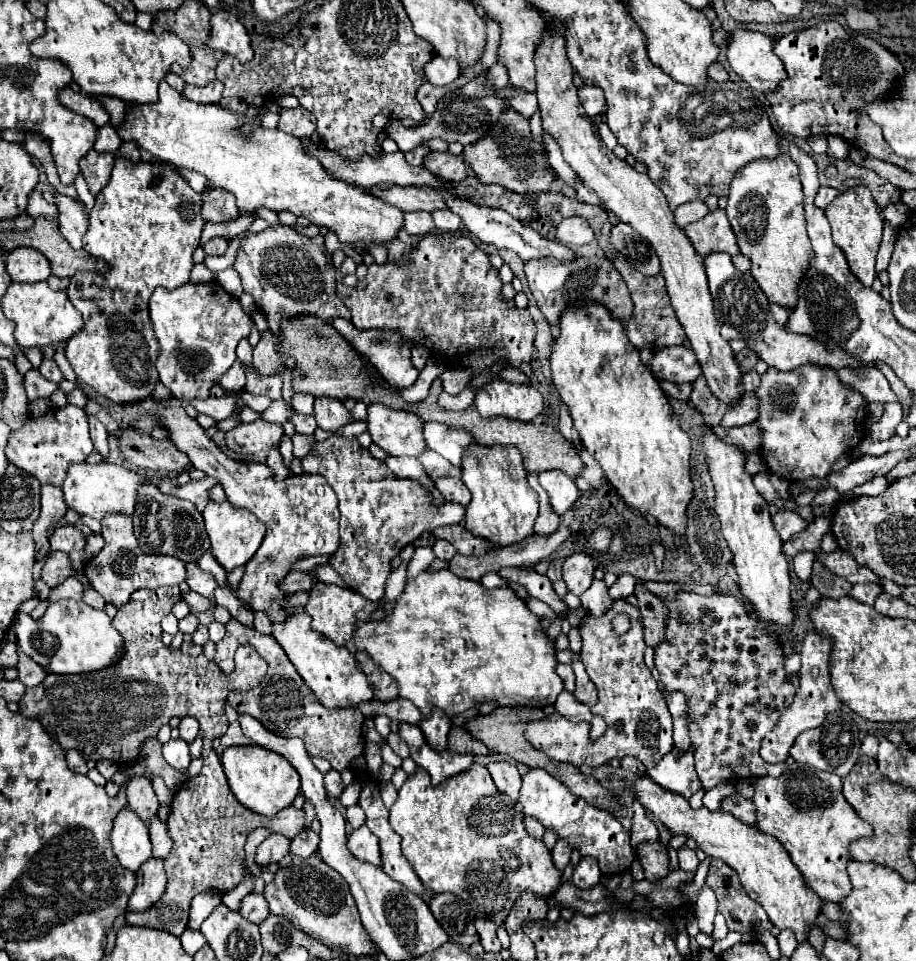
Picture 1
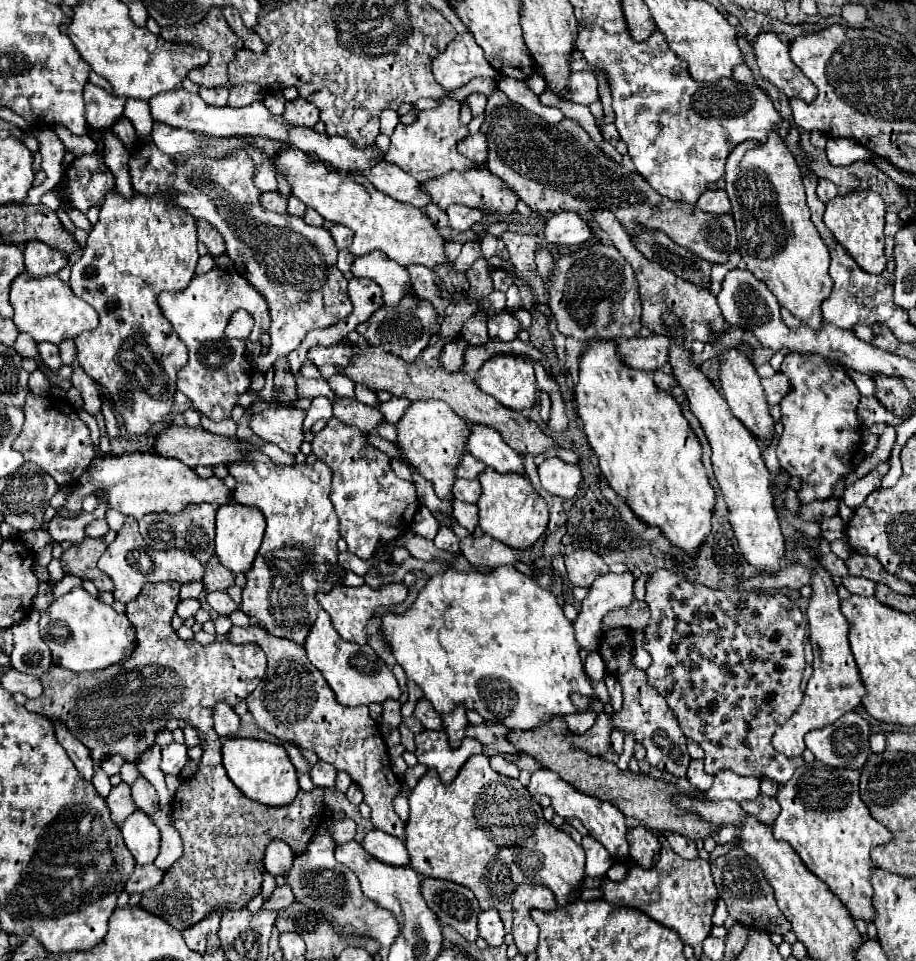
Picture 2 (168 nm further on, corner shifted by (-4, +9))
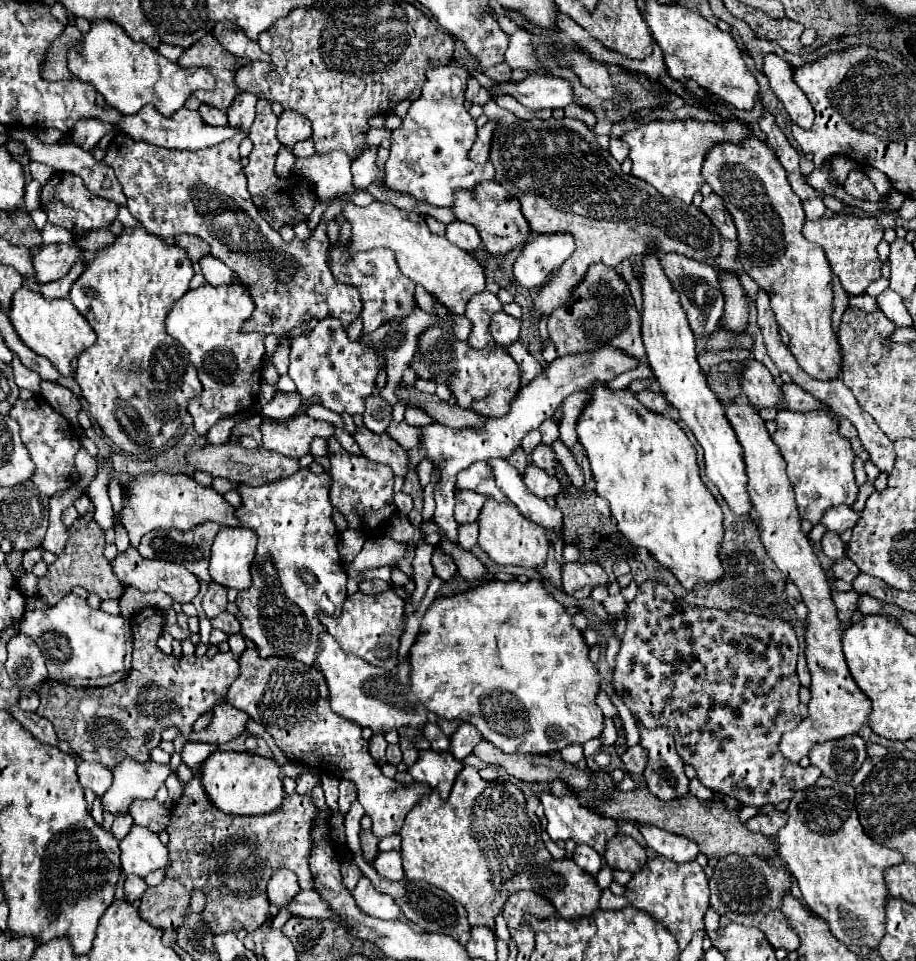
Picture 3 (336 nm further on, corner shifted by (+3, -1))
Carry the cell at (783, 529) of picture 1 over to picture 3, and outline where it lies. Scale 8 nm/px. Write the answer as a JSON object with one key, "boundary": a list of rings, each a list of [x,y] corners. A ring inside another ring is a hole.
{"boundary":[[[831,506],[831,510],[827,510],[827,514],[823,514],[821,524],[829,530],[829,532],[837,532],[841,534],[847,528],[853,528],[857,522],[859,514],[855,514],[849,506]]]}

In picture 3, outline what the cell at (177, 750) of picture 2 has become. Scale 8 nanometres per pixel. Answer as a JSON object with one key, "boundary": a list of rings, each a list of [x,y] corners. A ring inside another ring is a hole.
{"boundary":[[[125,758],[117,768],[113,768],[113,784],[101,798],[103,810],[109,810],[111,814],[127,812],[133,800],[155,798],[169,774],[169,764],[157,764],[151,760],[141,764],[133,758]]]}

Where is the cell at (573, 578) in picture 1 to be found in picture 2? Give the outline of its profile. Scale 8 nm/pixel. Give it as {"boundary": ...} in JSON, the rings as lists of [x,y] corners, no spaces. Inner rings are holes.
{"boundary":[[[576,548],[566,554],[566,570],[568,570],[568,580],[574,586],[592,586],[592,582],[598,576],[608,574],[606,562],[592,550],[586,548]]]}

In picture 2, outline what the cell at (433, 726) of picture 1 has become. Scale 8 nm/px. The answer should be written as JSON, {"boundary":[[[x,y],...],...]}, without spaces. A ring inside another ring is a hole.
{"boundary":[[[458,706],[456,710],[448,712],[448,714],[442,714],[442,720],[446,724],[446,734],[450,736],[450,746],[452,748],[458,748],[464,740],[464,732],[466,732],[466,726],[468,726],[468,718],[466,718],[466,708]]]}

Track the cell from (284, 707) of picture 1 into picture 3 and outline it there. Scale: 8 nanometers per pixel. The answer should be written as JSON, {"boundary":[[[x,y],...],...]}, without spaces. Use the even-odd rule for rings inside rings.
{"boundary":[[[255,646],[243,650],[239,666],[241,674],[231,684],[227,702],[245,712],[251,720],[259,722],[289,762],[319,766],[337,778],[353,782],[365,814],[373,820],[371,832],[377,838],[399,832],[411,806],[415,806],[423,794],[429,794],[431,786],[413,782],[405,790],[397,780],[383,776],[381,768],[369,754],[367,740],[361,736],[361,726],[339,718],[329,708],[329,690],[323,674],[315,666],[291,658],[259,658]]]}

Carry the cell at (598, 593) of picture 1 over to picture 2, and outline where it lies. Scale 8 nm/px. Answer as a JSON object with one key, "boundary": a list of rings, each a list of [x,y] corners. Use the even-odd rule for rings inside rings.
{"boundary":[[[630,572],[626,574],[606,574],[600,576],[592,588],[590,594],[582,600],[581,610],[578,618],[574,620],[574,632],[576,632],[576,640],[582,648],[596,652],[600,646],[600,626],[602,626],[602,618],[606,612],[610,612],[612,608],[620,608],[620,606],[628,606],[634,596],[632,596],[632,584],[634,578]]]}

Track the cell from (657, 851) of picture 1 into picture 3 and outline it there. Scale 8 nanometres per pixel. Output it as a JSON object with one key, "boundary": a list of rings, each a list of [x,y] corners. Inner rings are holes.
{"boundary":[[[617,834],[605,848],[605,860],[611,868],[627,870],[631,874],[639,872],[643,864],[647,864],[647,854],[641,844],[637,844],[631,836]]]}

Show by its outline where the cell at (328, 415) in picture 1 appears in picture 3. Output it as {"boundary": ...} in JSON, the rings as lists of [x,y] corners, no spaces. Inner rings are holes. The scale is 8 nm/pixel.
{"boundary":[[[357,428],[353,434],[355,442],[361,448],[361,454],[373,462],[387,464],[397,476],[405,476],[407,472],[407,452],[387,434],[375,434],[369,428]]]}

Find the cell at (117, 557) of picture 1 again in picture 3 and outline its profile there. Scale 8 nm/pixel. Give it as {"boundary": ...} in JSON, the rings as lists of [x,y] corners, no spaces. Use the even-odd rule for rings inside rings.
{"boundary":[[[131,548],[127,552],[121,552],[113,562],[113,572],[119,578],[119,582],[123,582],[125,588],[137,588],[141,592],[151,592],[151,590],[161,590],[165,594],[169,594],[173,598],[173,602],[191,602],[197,592],[199,592],[199,580],[181,564],[175,562],[167,562],[167,560],[145,560],[145,558],[135,558],[131,556],[135,554]]]}

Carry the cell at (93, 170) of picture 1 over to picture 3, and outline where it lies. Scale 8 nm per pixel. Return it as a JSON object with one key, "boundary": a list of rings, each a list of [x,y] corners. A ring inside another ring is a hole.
{"boundary":[[[57,172],[43,188],[41,188],[41,208],[47,212],[49,222],[55,226],[61,226],[69,230],[75,236],[81,236],[93,228],[107,228],[117,218],[117,204],[109,202],[105,198],[93,196],[81,176],[73,172]]]}

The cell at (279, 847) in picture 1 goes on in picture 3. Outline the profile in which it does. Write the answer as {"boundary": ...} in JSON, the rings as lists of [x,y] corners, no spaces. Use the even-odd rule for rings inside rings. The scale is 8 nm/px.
{"boundary":[[[275,870],[271,876],[271,882],[267,882],[267,894],[269,902],[283,908],[287,902],[299,892],[299,884],[295,878],[295,872],[291,870]]]}

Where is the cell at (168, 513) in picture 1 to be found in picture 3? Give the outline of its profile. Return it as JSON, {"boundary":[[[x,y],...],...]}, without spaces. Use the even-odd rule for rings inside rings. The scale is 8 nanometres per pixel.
{"boundary":[[[205,522],[203,526],[195,526],[193,530],[155,530],[141,538],[139,554],[143,558],[169,560],[179,564],[191,564],[191,570],[199,580],[209,582],[209,548],[213,544],[215,534],[219,532],[219,524]]]}

